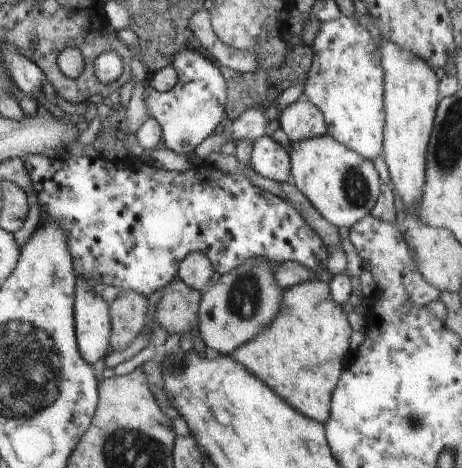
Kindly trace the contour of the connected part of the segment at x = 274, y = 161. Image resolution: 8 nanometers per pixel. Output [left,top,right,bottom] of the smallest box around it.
[245,135,290,183]

